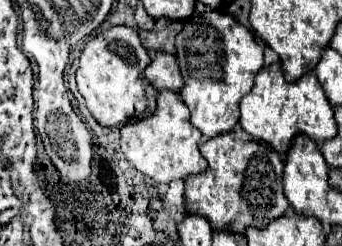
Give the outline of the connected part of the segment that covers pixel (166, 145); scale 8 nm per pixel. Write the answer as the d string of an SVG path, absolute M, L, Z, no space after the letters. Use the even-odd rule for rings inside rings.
M161 91L157 95L157 111L153 115L129 121L121 127L123 155L137 171L157 183L171 183L175 179L203 173L207 169L207 161L199 153L199 141L201 131L191 125L189 109L173 91Z

